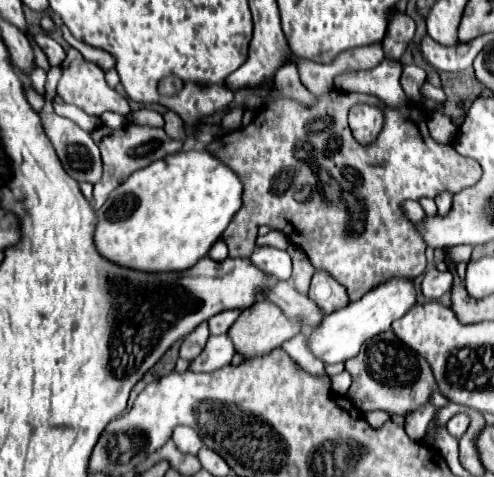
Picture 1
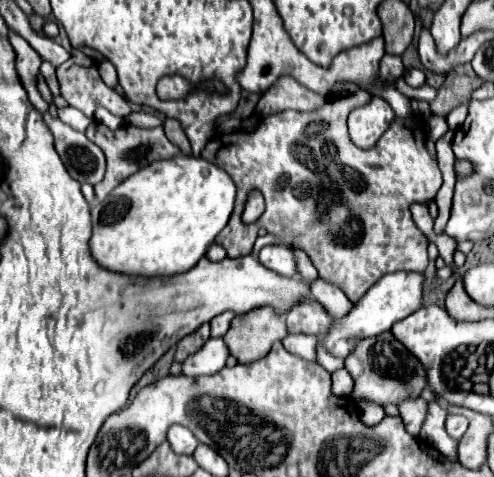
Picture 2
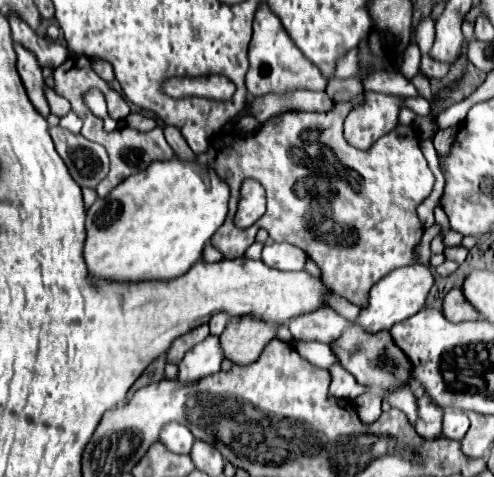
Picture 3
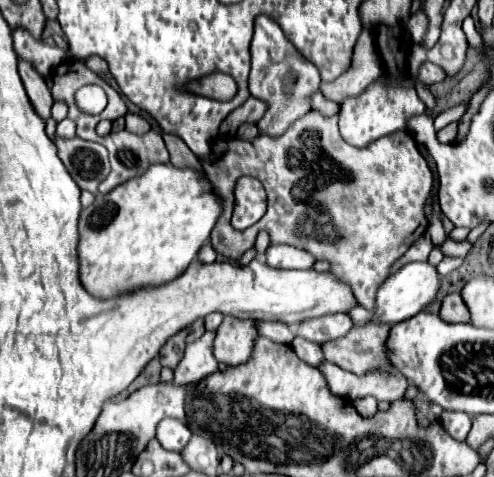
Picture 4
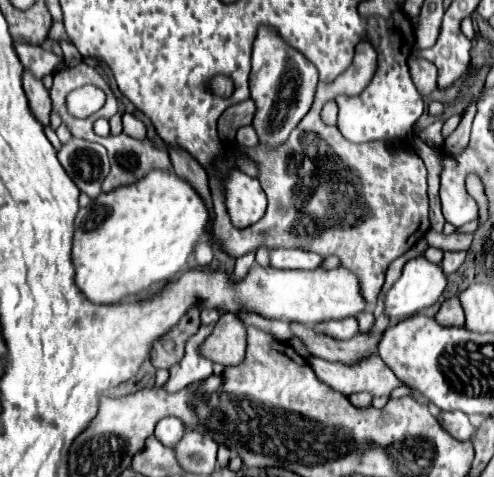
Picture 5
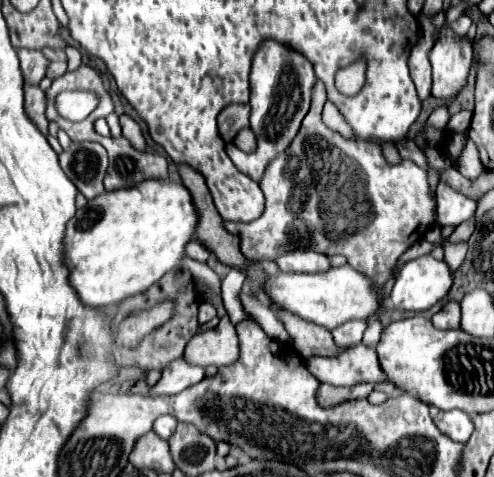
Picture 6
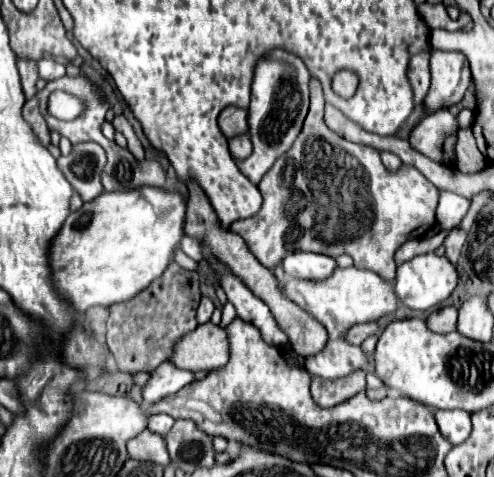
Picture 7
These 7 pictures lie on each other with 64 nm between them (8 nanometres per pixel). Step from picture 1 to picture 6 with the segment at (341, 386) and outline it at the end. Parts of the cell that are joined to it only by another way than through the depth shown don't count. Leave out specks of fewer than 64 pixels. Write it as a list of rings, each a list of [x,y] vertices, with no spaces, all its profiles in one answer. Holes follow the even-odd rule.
[[[350,346],[336,358],[308,358],[306,366],[320,382],[332,386],[376,386],[390,382],[386,372],[380,368],[376,350],[368,346]]]

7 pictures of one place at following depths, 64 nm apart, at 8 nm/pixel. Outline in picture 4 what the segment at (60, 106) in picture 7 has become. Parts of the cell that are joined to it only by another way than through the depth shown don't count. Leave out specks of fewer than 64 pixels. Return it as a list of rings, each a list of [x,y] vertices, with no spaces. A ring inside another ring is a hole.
[[[84,86],[76,92],[76,104],[88,114],[100,114],[106,108],[106,92],[100,86]]]

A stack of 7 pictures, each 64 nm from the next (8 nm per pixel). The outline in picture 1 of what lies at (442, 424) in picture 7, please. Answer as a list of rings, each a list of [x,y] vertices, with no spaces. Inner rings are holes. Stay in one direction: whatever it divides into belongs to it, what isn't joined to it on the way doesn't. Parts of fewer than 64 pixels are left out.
[[[460,412],[460,414],[454,414],[454,416],[448,420],[446,430],[448,430],[448,434],[452,434],[454,438],[460,440],[462,434],[468,430],[468,426],[470,426],[470,416],[464,414],[464,412]]]

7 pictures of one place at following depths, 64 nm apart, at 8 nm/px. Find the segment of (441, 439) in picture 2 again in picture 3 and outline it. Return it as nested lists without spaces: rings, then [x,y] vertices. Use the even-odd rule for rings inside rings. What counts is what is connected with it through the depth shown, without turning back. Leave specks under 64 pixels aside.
[[[430,396],[418,400],[420,404],[420,420],[416,424],[416,432],[426,440],[442,438],[442,410],[436,406]]]

